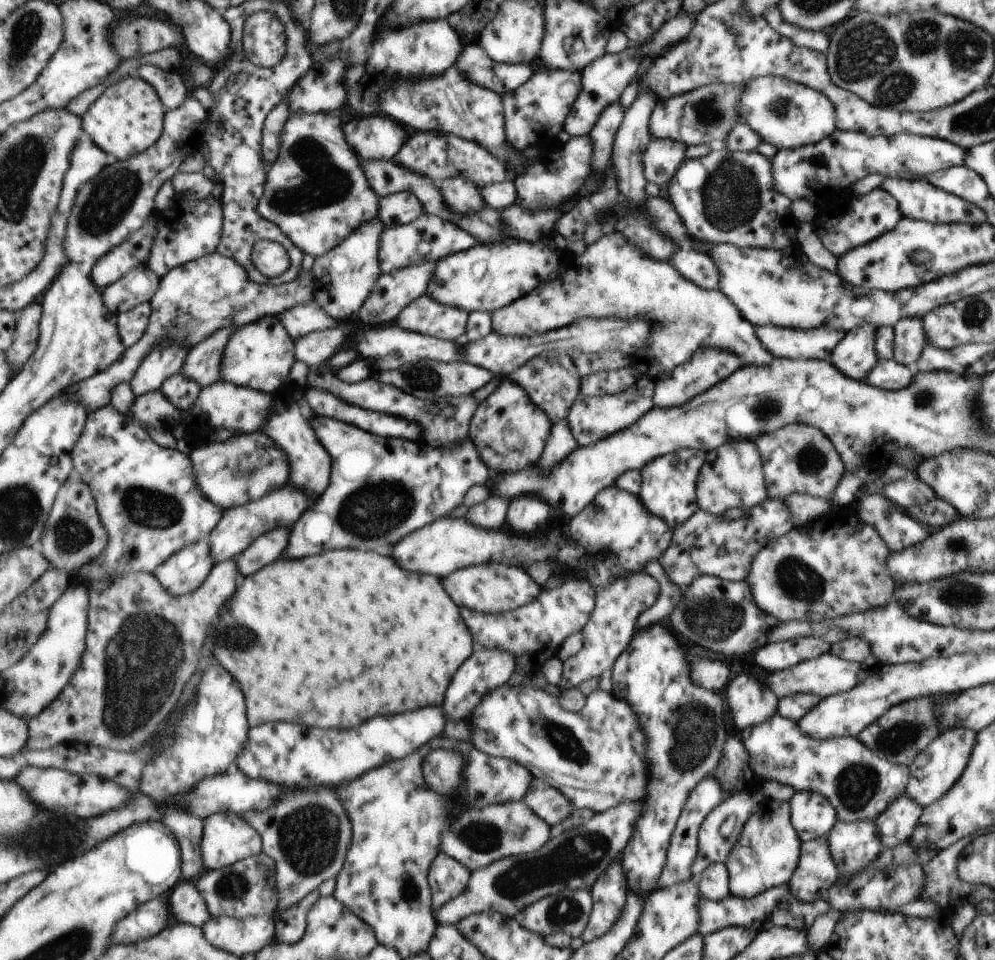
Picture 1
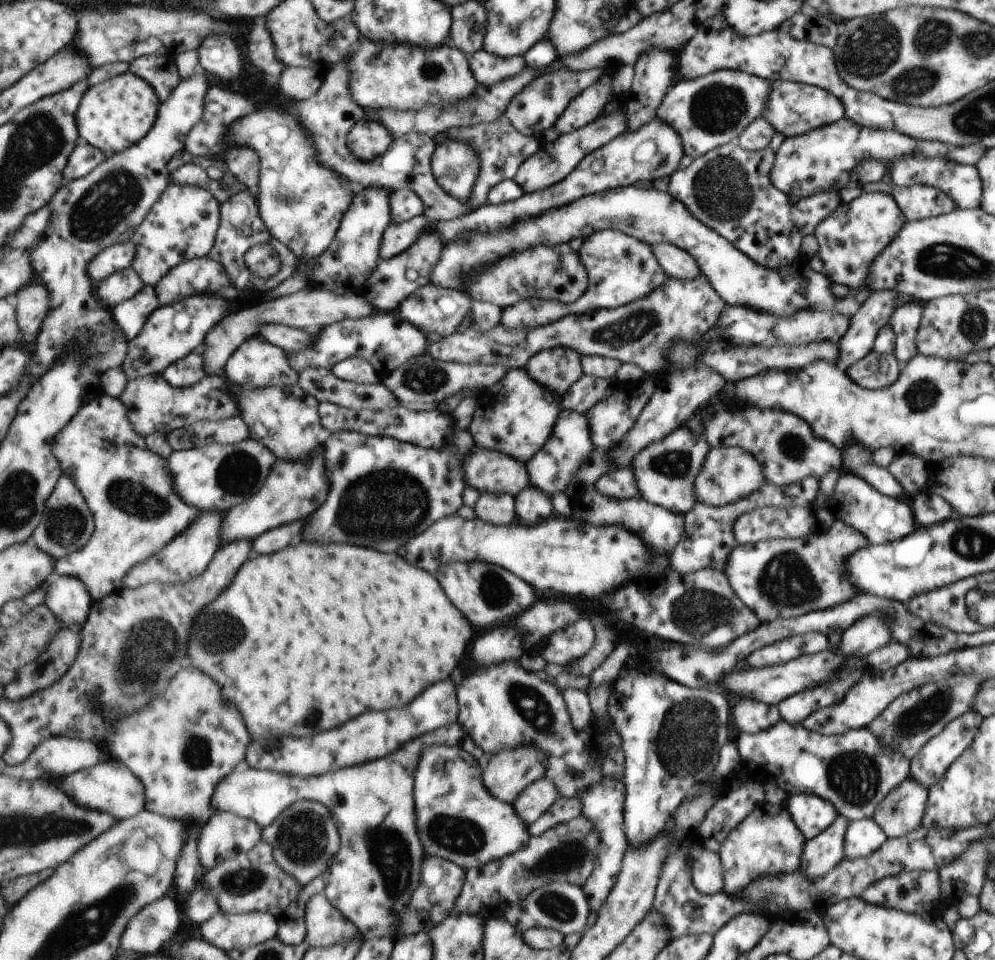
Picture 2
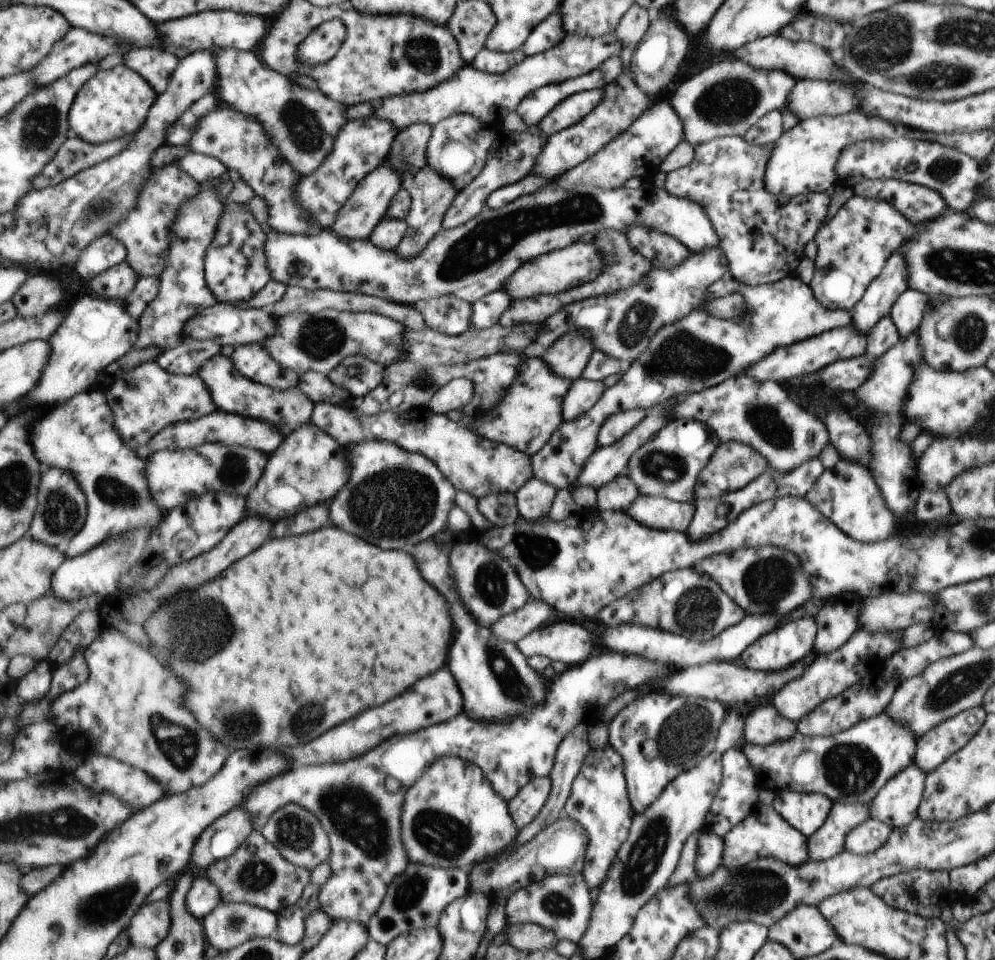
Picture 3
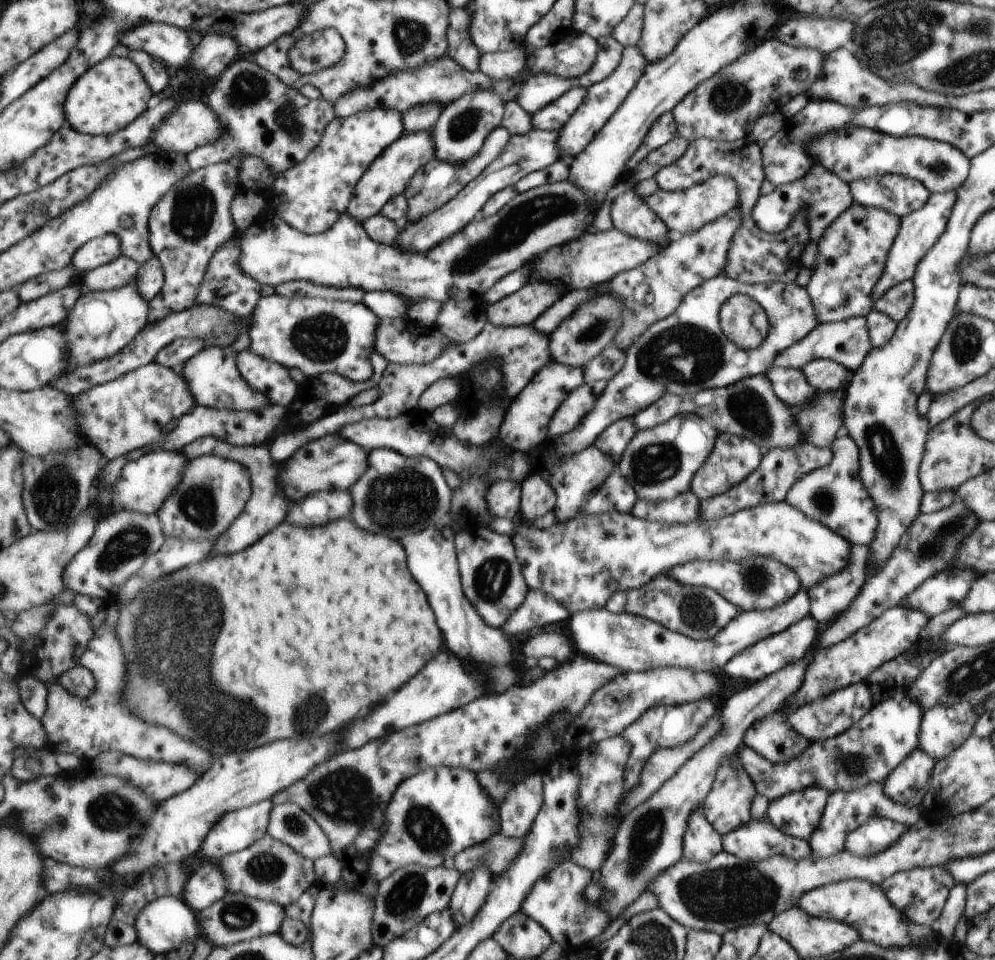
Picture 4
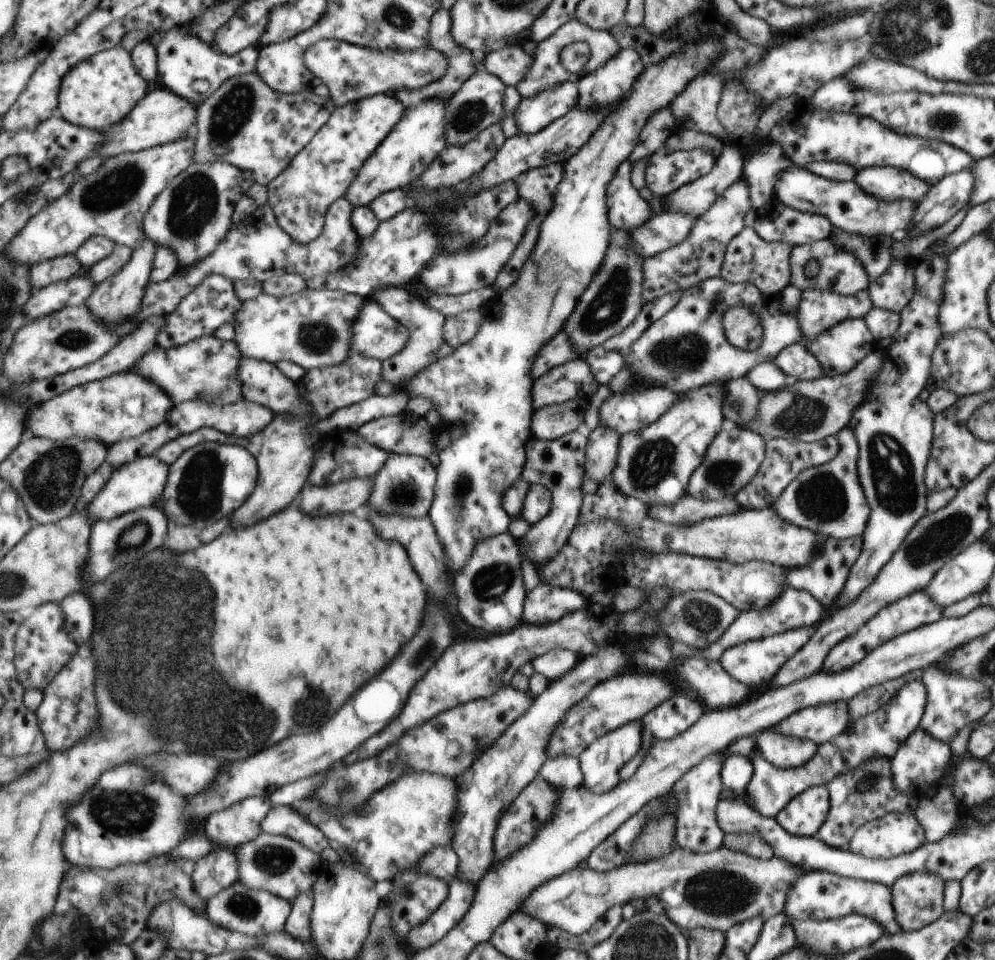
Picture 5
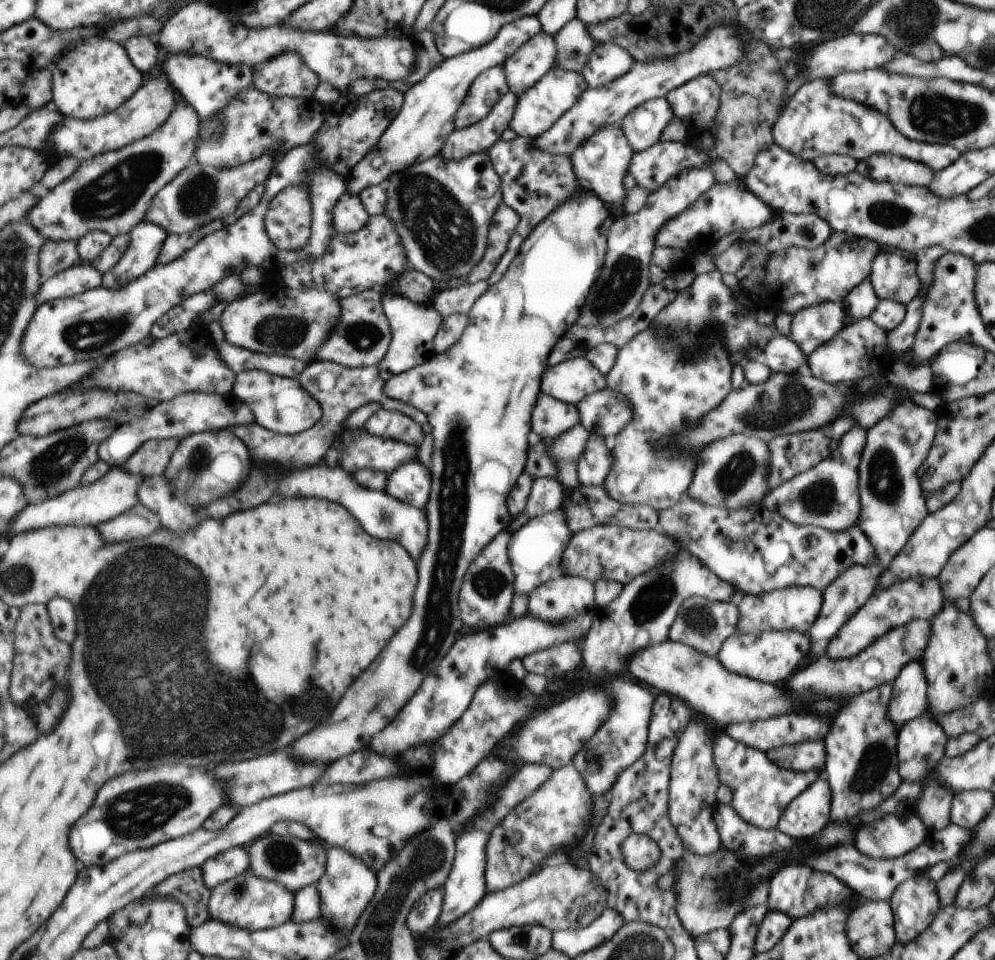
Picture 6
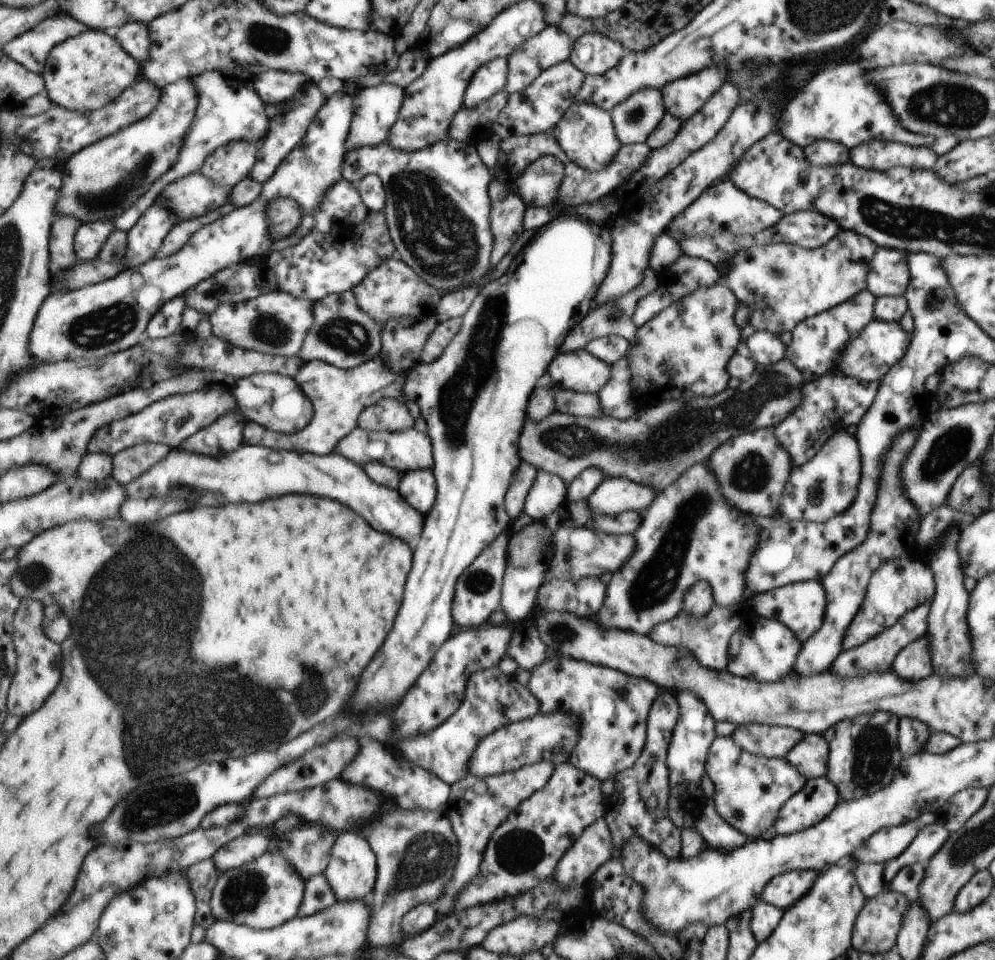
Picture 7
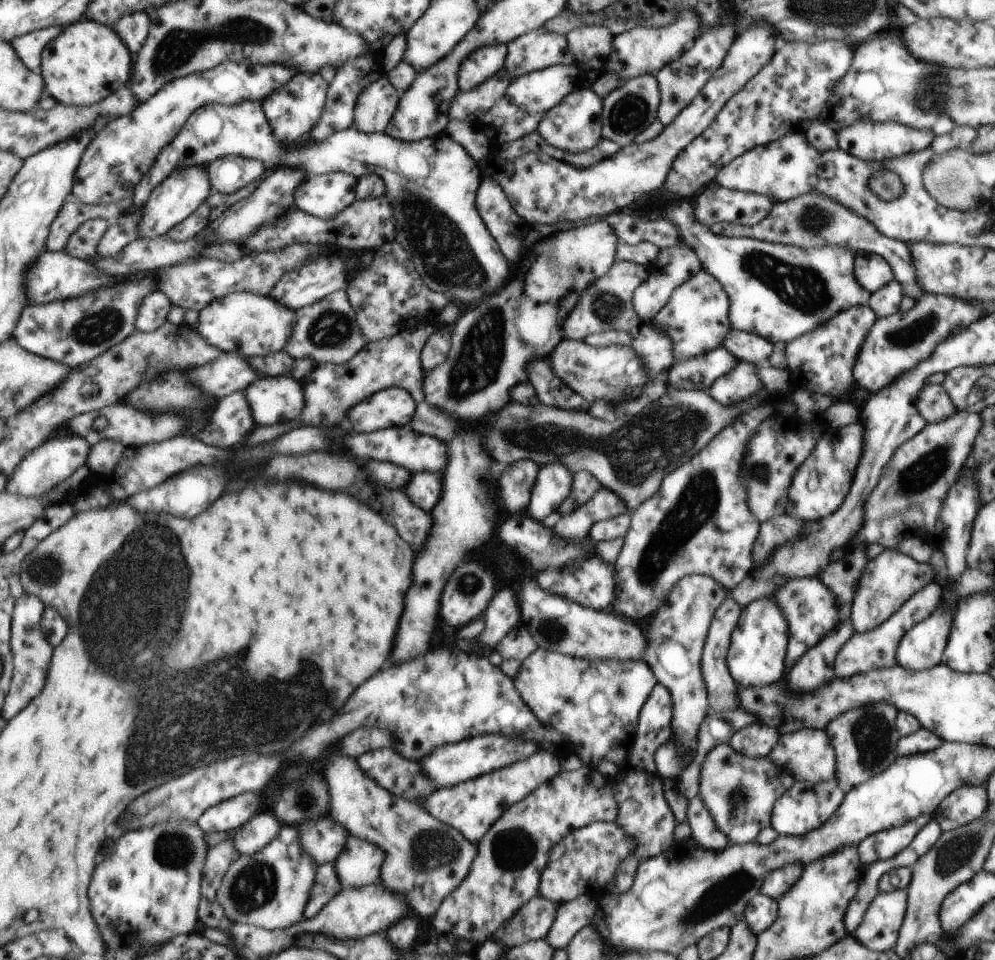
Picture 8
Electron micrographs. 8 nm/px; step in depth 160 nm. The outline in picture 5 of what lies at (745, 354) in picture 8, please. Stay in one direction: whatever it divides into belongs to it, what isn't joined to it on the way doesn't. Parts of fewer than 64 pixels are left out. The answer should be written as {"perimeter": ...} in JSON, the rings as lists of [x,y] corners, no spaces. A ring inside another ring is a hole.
{"perimeter":[[[800,342],[783,348],[775,356],[773,364],[790,380],[816,380],[825,376],[825,370]]]}

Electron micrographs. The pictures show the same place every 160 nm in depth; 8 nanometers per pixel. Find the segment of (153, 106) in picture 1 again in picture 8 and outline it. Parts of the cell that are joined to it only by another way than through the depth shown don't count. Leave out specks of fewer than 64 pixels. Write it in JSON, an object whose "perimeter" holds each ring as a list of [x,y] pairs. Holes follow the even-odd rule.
{"perimeter":[[[84,18],[67,26],[63,33],[43,50],[41,74],[46,81],[47,95],[53,96],[59,103],[75,107],[92,106],[102,103],[103,100],[115,95],[115,92],[129,84],[133,75],[134,60],[135,56],[113,27]]]}

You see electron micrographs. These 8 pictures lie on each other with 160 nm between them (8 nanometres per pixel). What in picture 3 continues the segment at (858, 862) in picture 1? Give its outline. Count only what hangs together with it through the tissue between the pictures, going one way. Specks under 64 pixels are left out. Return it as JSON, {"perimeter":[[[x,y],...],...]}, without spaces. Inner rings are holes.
{"perimeter":[[[867,818],[853,827],[845,838],[845,850],[855,855],[866,855],[877,851],[893,830],[882,821]]]}

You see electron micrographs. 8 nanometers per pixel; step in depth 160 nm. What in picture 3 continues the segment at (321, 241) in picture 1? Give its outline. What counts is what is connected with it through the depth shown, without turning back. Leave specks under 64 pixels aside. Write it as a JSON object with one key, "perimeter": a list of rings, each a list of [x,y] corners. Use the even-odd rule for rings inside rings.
{"perimeter":[[[222,105],[200,120],[189,148],[195,153],[217,157],[229,171],[240,172],[243,180],[267,204],[266,227],[278,233],[303,236],[317,236],[324,229],[324,226],[295,199],[295,188],[303,175],[286,161],[257,117]]]}

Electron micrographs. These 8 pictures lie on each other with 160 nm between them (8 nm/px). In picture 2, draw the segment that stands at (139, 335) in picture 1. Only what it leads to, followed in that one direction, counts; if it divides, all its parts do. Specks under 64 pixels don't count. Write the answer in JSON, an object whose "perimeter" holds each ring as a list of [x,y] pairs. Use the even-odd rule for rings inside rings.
{"perimeter":[[[146,285],[143,291],[131,299],[127,299],[118,307],[110,309],[126,339],[130,342],[141,334],[151,314],[160,306],[156,288]]]}

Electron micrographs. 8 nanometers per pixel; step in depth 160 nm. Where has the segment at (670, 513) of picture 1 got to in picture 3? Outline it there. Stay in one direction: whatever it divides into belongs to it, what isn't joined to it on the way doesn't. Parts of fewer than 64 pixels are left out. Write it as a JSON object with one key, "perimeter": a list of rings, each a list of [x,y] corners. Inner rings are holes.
{"perimeter":[[[673,418],[647,442],[633,451],[633,454],[630,454],[625,475],[633,481],[641,495],[689,503],[693,496],[693,484],[697,474],[707,464],[718,444],[717,434],[704,422]]]}

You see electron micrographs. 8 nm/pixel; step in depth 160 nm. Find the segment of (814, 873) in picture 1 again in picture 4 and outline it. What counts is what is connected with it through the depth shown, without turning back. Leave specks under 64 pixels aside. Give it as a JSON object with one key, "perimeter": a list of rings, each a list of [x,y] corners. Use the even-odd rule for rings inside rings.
{"perimeter":[[[869,783],[860,789],[852,791],[832,792],[829,794],[821,824],[809,838],[810,850],[813,852],[812,857],[818,860],[845,850],[846,836],[855,828],[861,827],[869,819],[881,817],[909,827],[924,817],[923,809],[923,807],[909,808],[907,805],[893,802],[889,797],[885,796],[881,783]]]}

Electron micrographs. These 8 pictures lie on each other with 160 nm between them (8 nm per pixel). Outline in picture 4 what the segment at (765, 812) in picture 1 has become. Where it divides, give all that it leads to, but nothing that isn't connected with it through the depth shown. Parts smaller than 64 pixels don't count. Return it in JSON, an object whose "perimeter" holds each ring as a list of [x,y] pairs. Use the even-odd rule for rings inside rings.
{"perimeter":[[[765,817],[750,818],[721,837],[722,850],[744,861],[757,863],[775,855],[799,860],[813,854],[809,841],[787,835]]]}

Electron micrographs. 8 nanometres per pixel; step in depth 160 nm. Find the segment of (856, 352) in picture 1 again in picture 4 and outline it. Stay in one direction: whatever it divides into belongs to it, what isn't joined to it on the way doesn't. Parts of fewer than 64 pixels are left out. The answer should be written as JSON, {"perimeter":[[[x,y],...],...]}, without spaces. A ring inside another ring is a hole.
{"perimeter":[[[947,191],[943,194],[931,193],[926,204],[920,209],[900,217],[900,227],[888,250],[881,276],[879,276],[870,292],[872,306],[876,300],[884,295],[887,289],[912,278],[921,257],[935,244],[935,241],[945,230],[955,199],[956,193],[953,191]]]}

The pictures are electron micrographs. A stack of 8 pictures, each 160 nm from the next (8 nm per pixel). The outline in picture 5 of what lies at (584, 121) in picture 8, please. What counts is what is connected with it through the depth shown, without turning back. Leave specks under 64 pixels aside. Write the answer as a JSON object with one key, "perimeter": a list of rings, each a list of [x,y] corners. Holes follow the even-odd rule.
{"perimeter":[[[627,160],[615,172],[611,190],[607,192],[607,204],[611,204],[611,226],[633,231],[642,227],[651,218],[650,206],[631,186],[630,174],[633,162]]]}

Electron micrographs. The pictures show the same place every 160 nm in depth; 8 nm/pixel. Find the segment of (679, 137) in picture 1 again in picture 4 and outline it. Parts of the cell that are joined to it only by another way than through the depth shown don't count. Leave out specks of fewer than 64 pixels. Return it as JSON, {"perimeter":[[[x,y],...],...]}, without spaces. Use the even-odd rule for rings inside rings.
{"perimeter":[[[775,38],[763,44],[758,42],[755,48],[750,48],[738,56],[735,64],[727,64],[727,68],[723,68],[723,72],[719,72],[717,76],[702,80],[693,91],[675,104],[671,112],[676,122],[676,136],[685,138],[689,143],[695,139],[713,139],[733,144],[743,137],[748,138],[759,118],[779,111],[793,96],[809,91],[810,84],[815,82],[823,71],[823,60],[825,55],[817,49],[795,48]]]}

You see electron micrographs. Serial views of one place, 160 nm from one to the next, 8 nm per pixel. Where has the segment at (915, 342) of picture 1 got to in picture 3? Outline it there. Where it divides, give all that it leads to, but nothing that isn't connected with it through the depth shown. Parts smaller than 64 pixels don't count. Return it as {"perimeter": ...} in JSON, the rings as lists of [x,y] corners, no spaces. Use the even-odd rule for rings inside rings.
{"perimeter":[[[909,287],[893,301],[888,315],[894,321],[899,336],[906,337],[913,333],[917,326],[921,326],[927,306],[928,298]]]}

